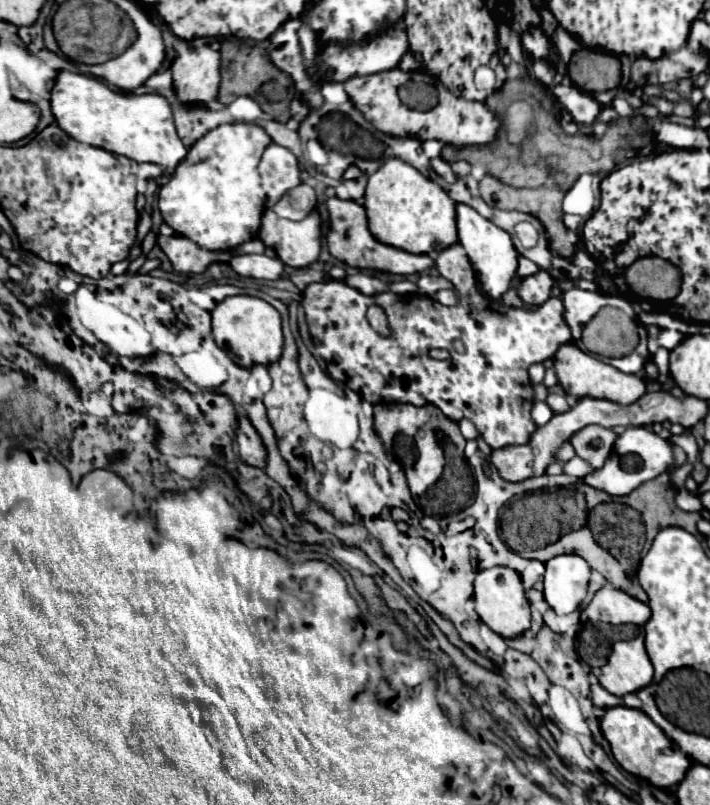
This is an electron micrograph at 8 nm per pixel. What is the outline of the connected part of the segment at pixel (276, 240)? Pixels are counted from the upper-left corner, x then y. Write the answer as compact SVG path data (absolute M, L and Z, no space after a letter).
M271 210L263 214L259 238L273 248L283 264L303 268L317 262L321 252L321 218L311 210L303 220L291 222L277 218Z

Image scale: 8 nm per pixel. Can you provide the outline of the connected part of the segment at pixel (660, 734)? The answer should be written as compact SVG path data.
M619 706L619 708L607 708L605 716L601 718L601 730L605 738L611 744L611 752L615 760L621 764L623 770L627 770L633 776L639 776L647 780L651 786L657 788L671 788L677 786L687 770L691 768L691 758L679 750L675 742L671 742L665 732L641 710Z

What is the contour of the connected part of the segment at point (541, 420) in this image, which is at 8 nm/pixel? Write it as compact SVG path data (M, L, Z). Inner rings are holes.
M535 402L533 404L533 410L531 410L531 416L533 416L533 420L535 420L537 426L543 426L553 416L553 410L545 402Z

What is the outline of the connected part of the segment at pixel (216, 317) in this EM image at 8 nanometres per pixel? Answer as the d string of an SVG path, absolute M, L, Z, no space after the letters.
M229 296L217 304L211 316L215 342L235 364L251 368L253 364L273 364L279 360L283 352L281 314L269 302L257 296Z

